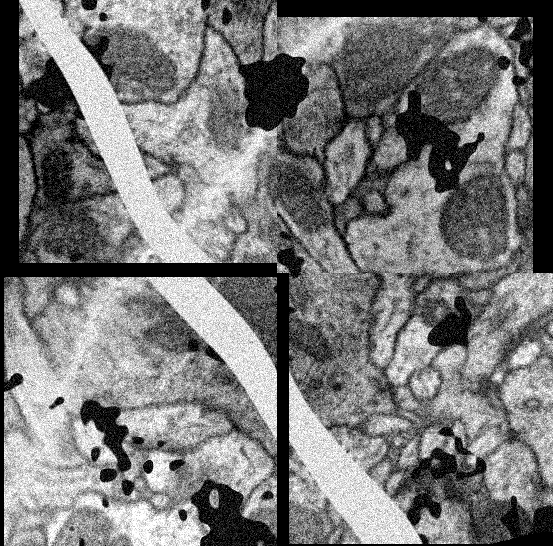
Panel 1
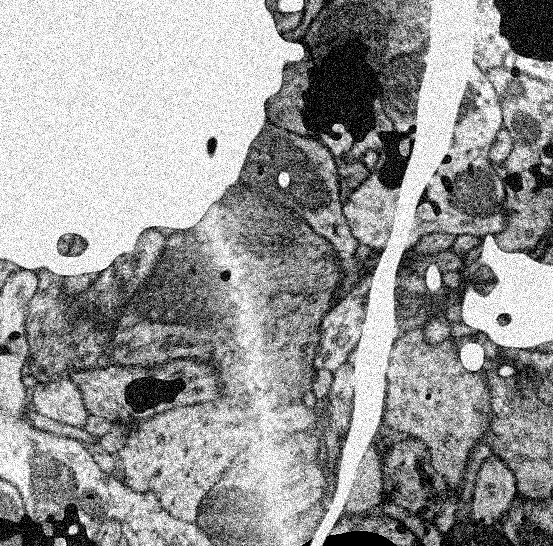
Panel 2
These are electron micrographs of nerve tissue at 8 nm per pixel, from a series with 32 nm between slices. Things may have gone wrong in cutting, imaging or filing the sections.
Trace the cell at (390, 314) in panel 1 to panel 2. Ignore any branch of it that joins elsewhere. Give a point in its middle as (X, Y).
(296, 171)

